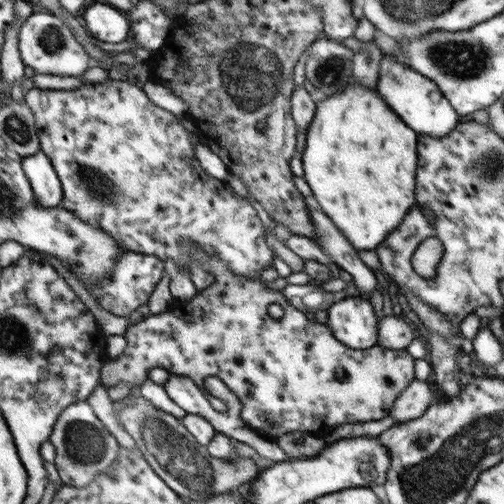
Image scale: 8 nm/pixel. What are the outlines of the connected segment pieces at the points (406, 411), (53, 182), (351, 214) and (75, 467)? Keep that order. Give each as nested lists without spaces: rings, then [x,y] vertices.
[[[414,379],[398,396],[389,415],[404,424],[410,419],[420,418],[432,404],[430,380]]]
[[[41,150],[23,157],[23,171],[28,178],[35,201],[44,208],[60,206],[63,188],[53,164]]]
[[[351,78],[343,89],[328,95],[325,101],[319,101],[315,104],[314,119],[310,122],[310,127],[308,127],[306,135],[307,143],[301,158],[305,172],[303,177],[309,184],[316,200],[322,206],[322,210],[330,217],[330,220],[340,229],[340,232],[342,232],[356,250],[373,251],[381,242],[387,240],[387,236],[392,230],[400,226],[406,213],[414,206],[416,202],[414,188],[416,188],[415,176],[418,164],[418,135],[386,104],[386,101],[376,89],[362,86],[354,78]]]
[[[79,401],[72,403],[66,407],[62,413],[59,414],[58,420],[50,433],[49,440],[55,446],[56,456],[54,458],[54,465],[60,473],[60,478],[63,484],[68,486],[75,486],[76,488],[84,488],[90,484],[96,476],[109,468],[116,460],[121,449],[116,437],[107,431],[103,422],[92,411],[90,405],[86,401]]]

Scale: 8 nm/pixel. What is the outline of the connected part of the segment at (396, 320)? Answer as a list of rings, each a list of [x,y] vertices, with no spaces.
[[[380,316],[378,321],[378,345],[384,349],[406,349],[417,333],[417,328],[403,316]]]

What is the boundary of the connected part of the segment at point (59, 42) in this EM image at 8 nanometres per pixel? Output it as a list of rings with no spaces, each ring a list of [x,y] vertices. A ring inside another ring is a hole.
[[[37,8],[20,27],[18,48],[24,61],[25,66],[33,68],[35,73],[38,74],[51,74],[62,77],[78,77],[80,74],[92,68],[92,57],[85,51],[84,46],[76,40],[70,28],[52,12]]]

